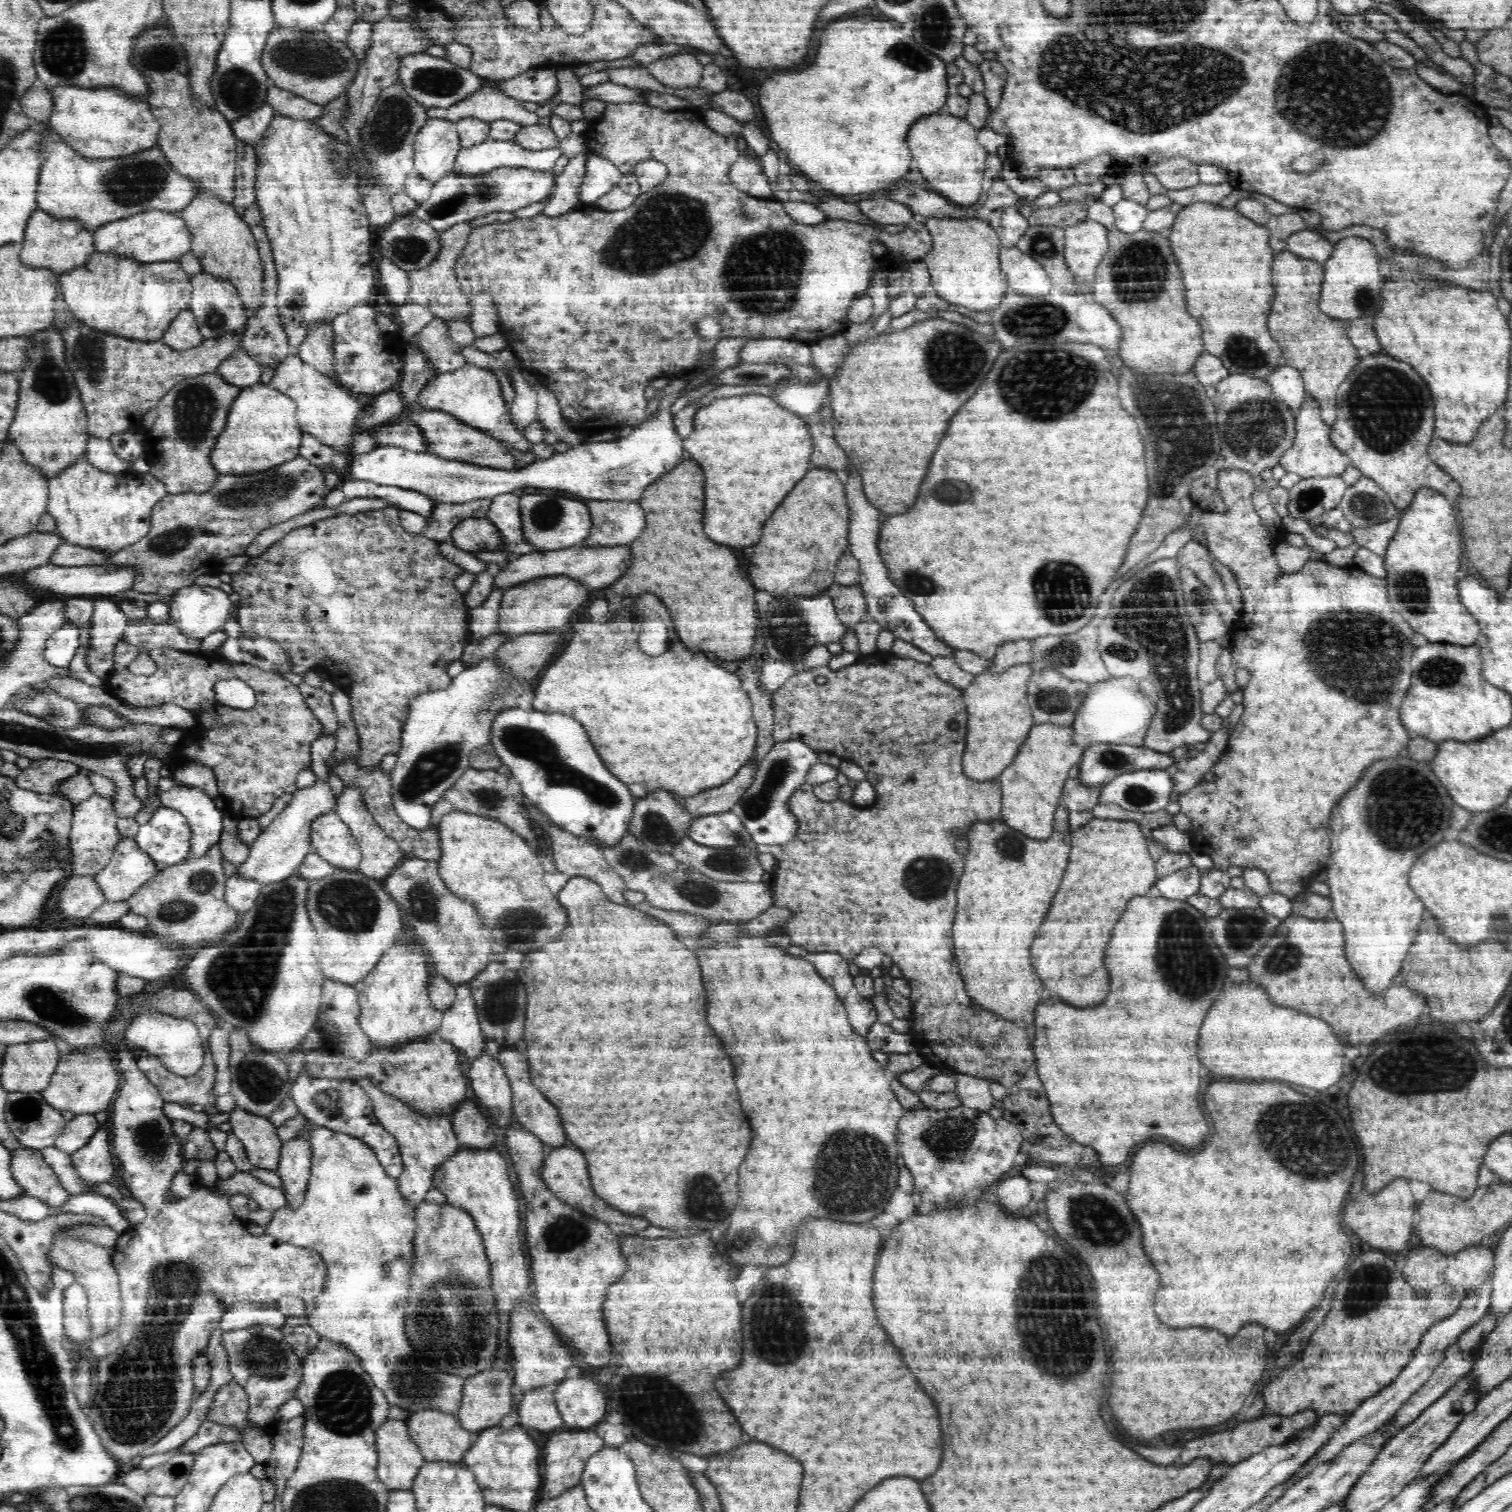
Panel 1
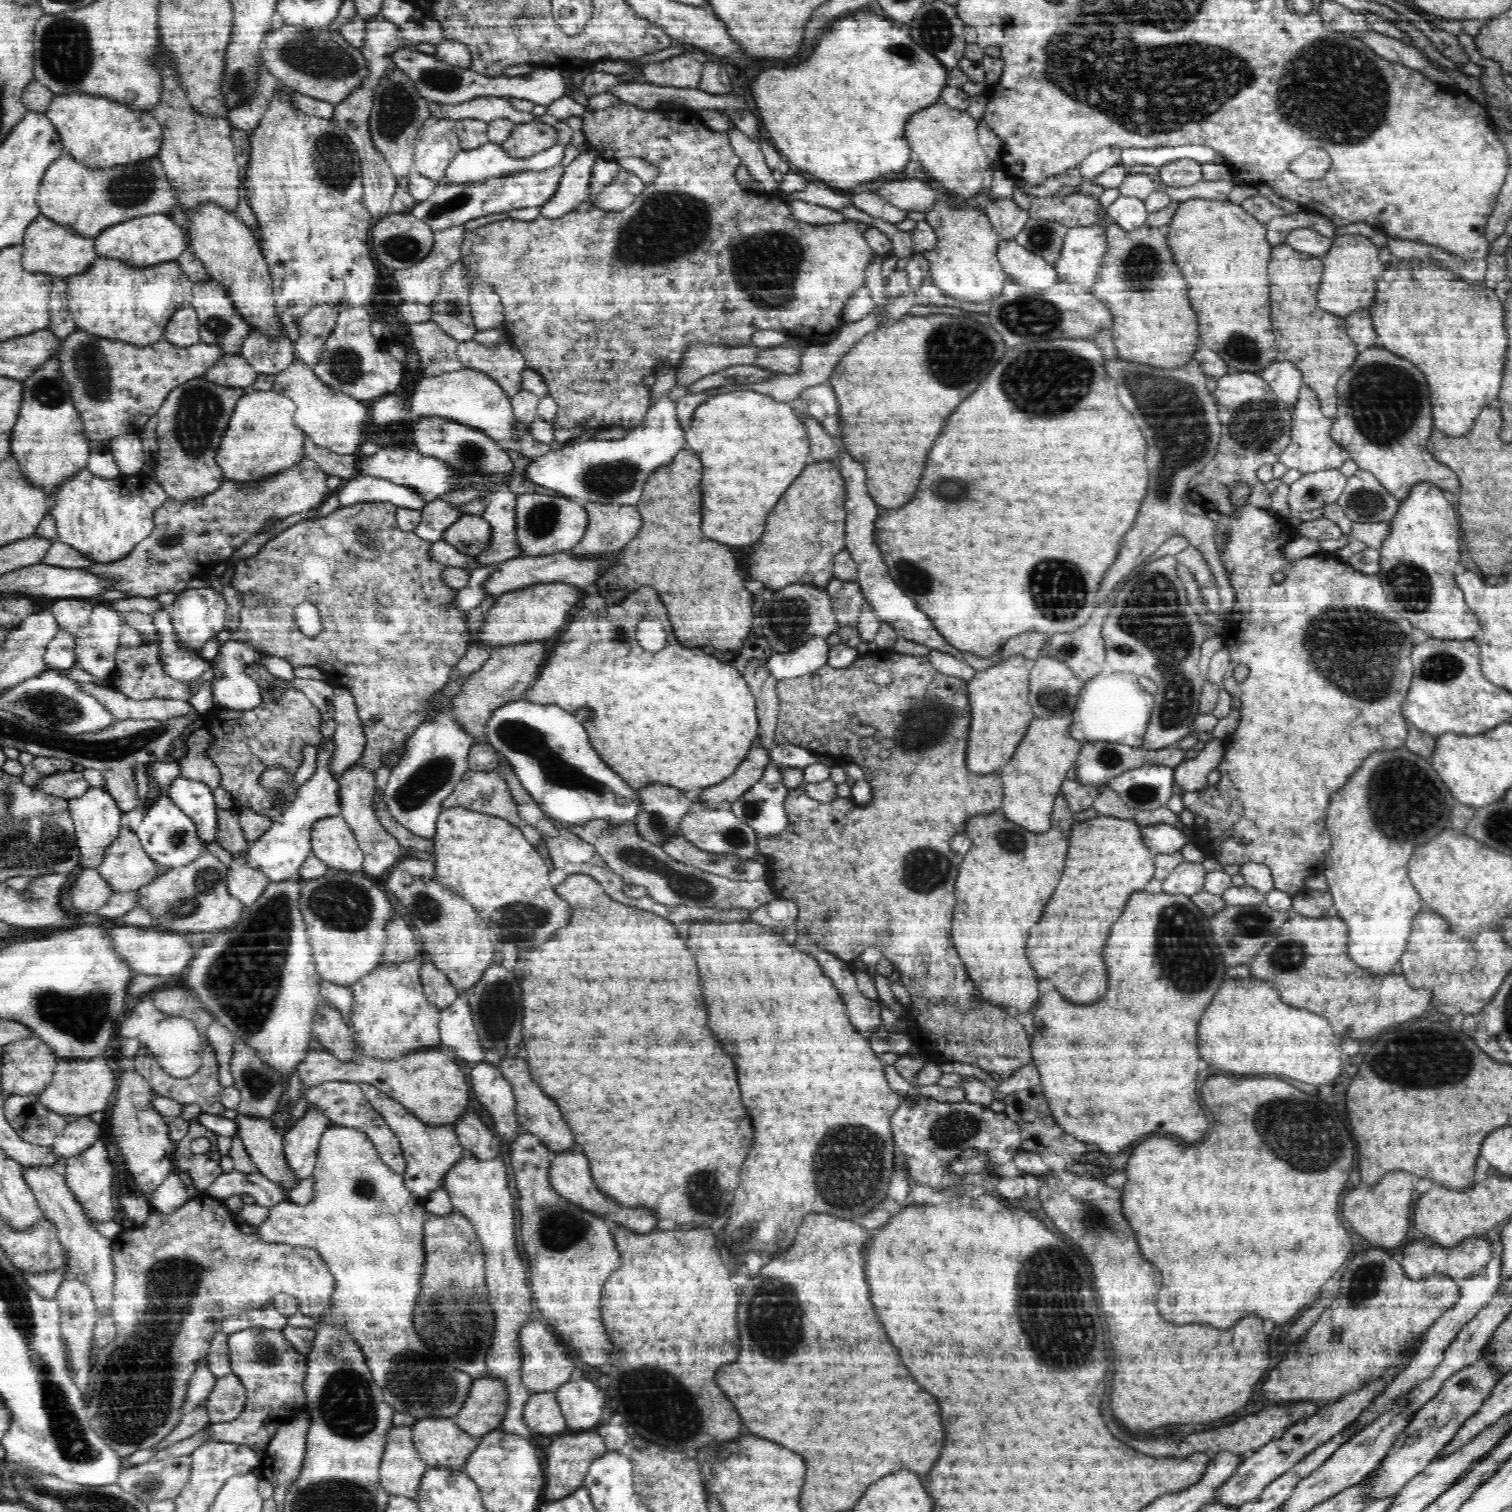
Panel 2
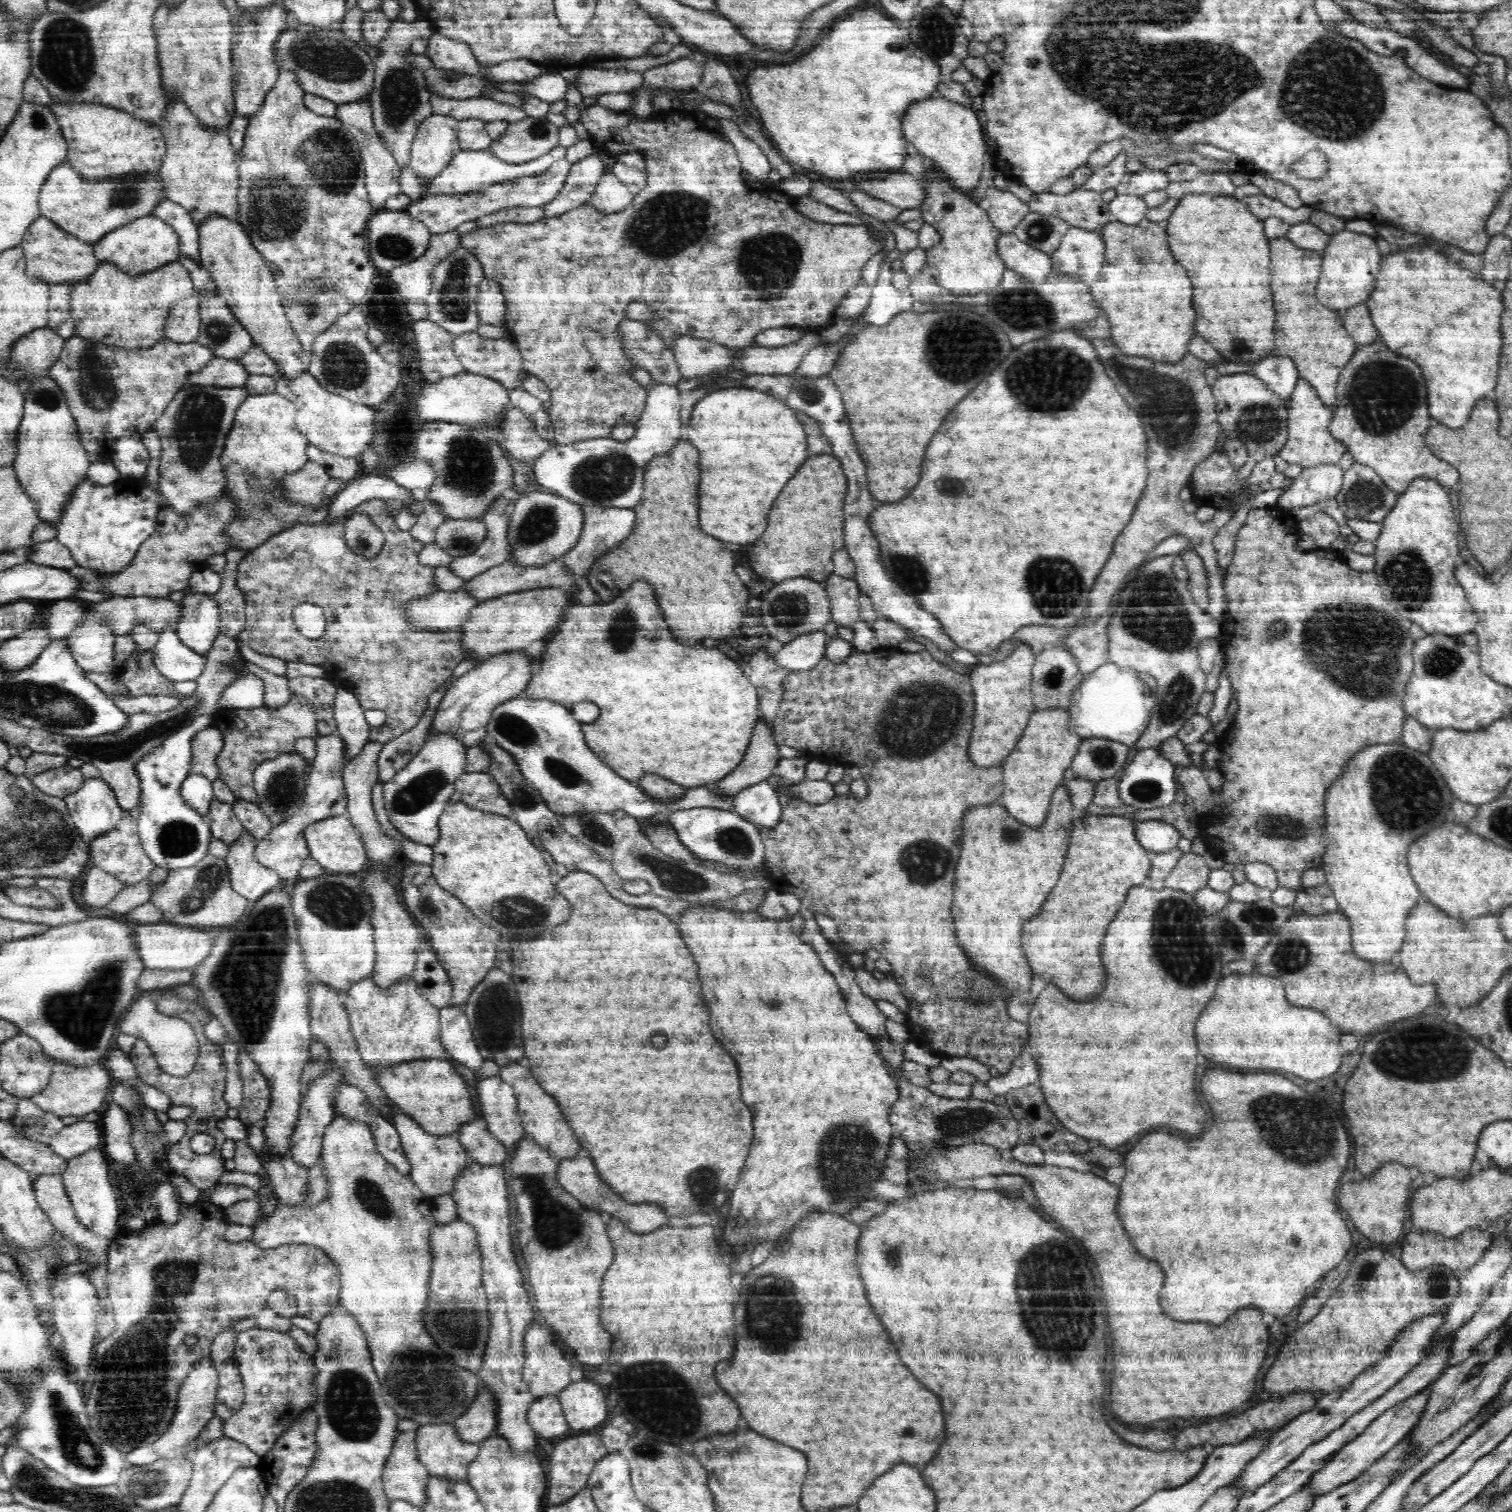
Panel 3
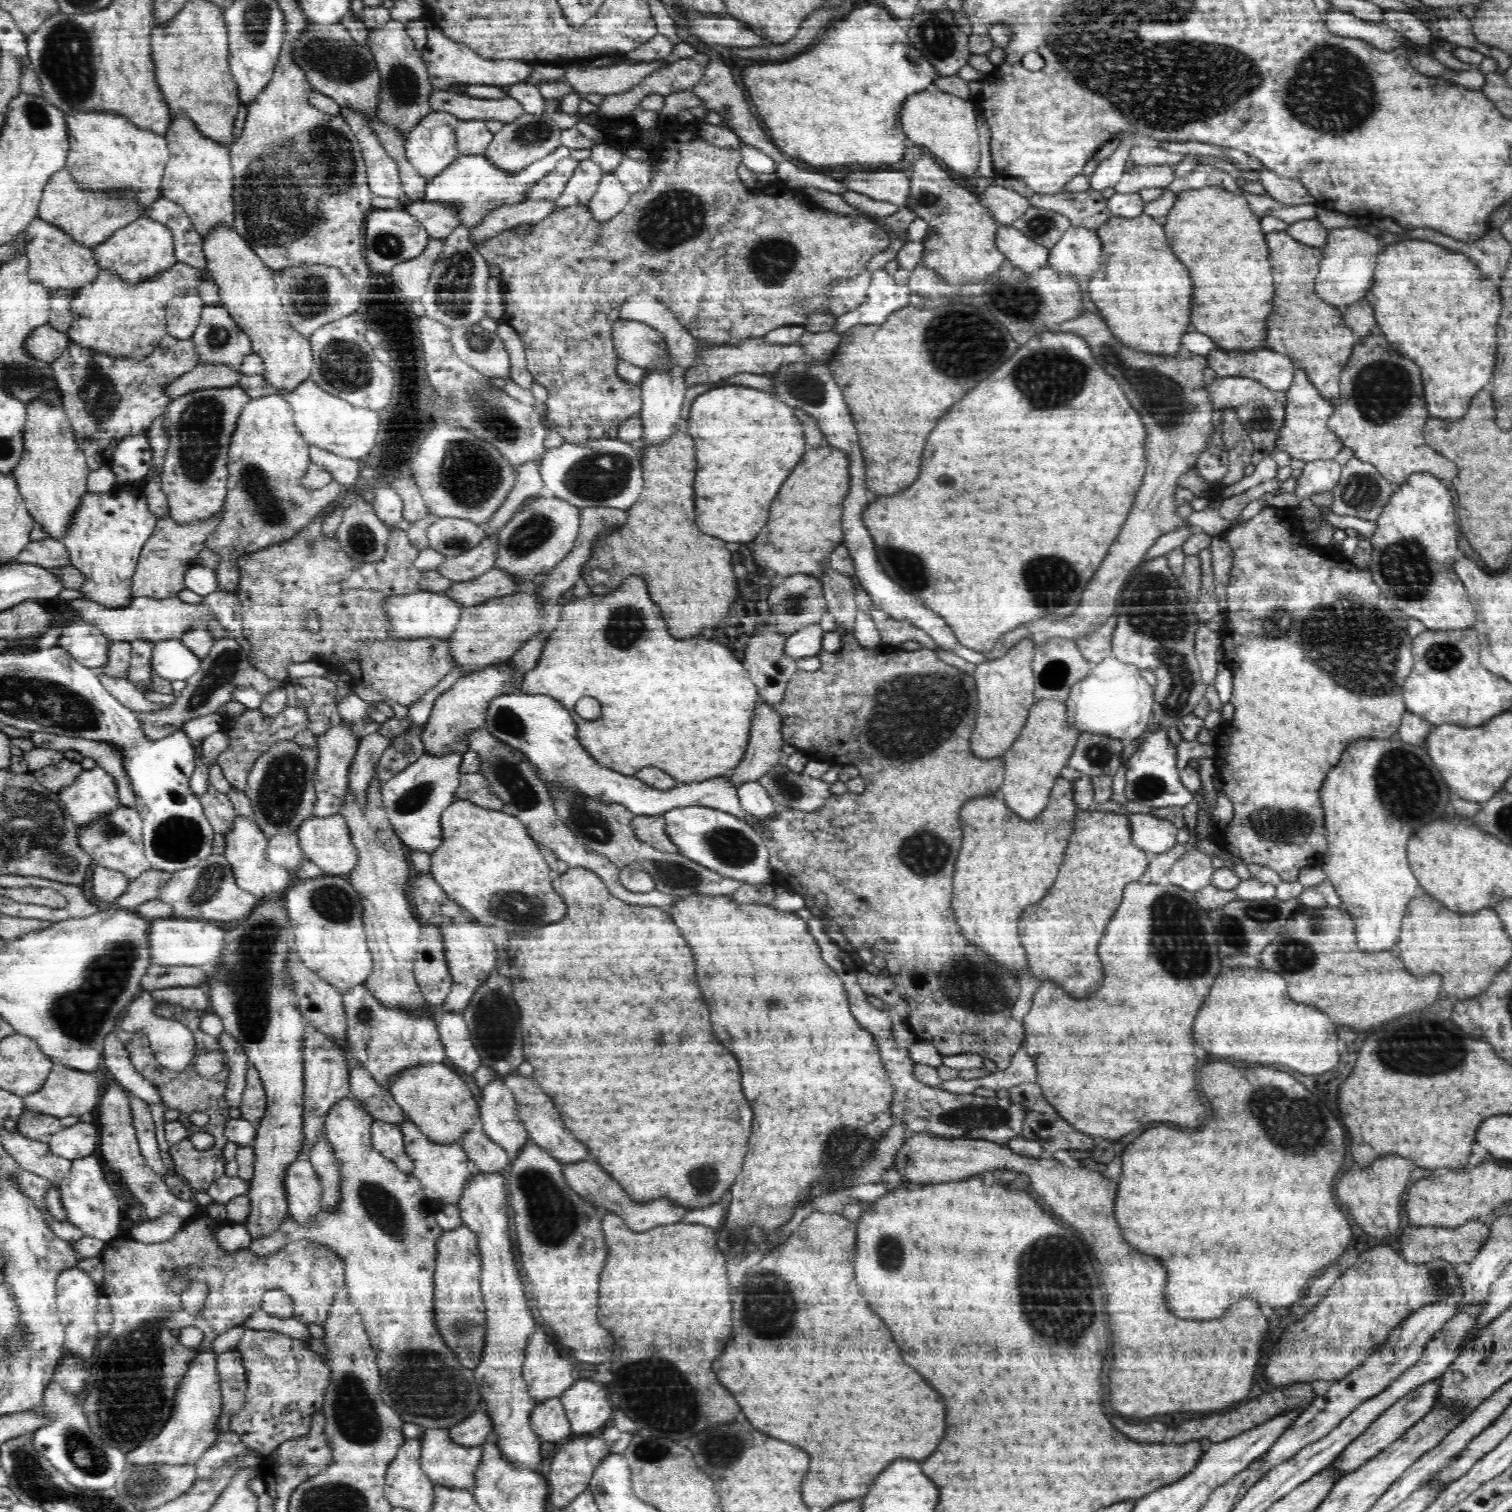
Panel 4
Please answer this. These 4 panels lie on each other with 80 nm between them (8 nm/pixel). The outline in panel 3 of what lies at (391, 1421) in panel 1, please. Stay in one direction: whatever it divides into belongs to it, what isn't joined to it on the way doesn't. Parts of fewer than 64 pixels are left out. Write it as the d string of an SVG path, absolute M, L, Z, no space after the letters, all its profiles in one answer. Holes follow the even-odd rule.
M399 1431L390 1454L381 1474L388 1500L406 1500L415 1507L424 1508L430 1473L417 1455L415 1432Z

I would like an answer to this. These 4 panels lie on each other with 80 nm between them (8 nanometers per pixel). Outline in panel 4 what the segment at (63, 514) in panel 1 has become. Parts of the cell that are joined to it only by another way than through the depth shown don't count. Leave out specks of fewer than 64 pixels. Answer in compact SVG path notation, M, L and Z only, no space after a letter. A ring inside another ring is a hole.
M116 484L108 492L85 492L74 522L62 540L68 549L71 565L86 579L79 590L85 595L84 600L112 611L133 606L133 578L139 556L158 519L148 509L143 487L123 492Z

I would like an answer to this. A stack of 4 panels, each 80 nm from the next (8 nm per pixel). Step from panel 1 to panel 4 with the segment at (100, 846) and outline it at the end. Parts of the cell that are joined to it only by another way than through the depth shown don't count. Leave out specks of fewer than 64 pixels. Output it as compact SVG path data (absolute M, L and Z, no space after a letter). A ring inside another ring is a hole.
M100 765L83 769L74 784L62 788L58 792L60 800L78 828L90 826L92 819L110 813L120 805L117 795L117 783L112 773L108 773Z

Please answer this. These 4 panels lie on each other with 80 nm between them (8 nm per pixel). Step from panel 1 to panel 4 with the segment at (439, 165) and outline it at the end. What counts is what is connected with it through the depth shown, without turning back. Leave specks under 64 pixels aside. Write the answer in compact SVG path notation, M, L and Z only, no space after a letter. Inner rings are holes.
M432 112L423 117L410 132L406 134L405 154L412 166L427 180L433 180L450 163L461 156L457 148L457 126L461 121L448 112Z

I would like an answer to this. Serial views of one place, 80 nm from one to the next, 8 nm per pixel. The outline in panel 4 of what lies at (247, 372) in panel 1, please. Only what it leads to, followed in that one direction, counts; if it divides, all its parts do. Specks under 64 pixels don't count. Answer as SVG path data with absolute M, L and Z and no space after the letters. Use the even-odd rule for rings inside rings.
M201 364L176 380L170 381L161 390L170 395L170 398L177 399L192 391L238 386L241 374L242 372L234 372L230 368Z

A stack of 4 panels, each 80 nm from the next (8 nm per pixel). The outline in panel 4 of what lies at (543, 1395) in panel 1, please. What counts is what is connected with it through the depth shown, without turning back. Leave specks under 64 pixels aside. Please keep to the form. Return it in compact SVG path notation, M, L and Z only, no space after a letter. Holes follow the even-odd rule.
M559 1397L537 1403L530 1415L530 1422L540 1440L562 1440L572 1434L570 1421Z

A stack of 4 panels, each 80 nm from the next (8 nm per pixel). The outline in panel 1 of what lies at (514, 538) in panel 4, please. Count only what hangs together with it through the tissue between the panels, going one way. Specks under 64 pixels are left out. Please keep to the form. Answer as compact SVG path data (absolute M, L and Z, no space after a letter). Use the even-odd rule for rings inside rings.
M519 493L519 510L523 538L531 544L533 550L557 551L579 546L590 536L592 519L586 502L562 498L560 494Z

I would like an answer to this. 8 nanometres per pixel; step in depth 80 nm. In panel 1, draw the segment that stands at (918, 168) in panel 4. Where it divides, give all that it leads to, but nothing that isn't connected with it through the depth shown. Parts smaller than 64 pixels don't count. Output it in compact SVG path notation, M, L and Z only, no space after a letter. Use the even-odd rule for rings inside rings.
M930 217L925 226L933 244L923 258L931 276L932 290L940 298L976 312L998 308L1006 296L1008 281L999 261L1002 244L989 220Z

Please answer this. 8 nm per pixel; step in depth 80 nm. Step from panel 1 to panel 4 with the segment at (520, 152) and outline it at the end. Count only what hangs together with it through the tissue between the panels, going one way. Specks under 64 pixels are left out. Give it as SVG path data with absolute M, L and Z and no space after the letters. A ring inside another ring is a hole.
M559 147L557 151L549 156L538 160L526 167L518 174L507 176L502 170L497 170L485 159L485 155L461 155L453 163L450 163L446 170L442 171L433 180L428 180L425 186L424 200L431 203L438 203L439 206L455 210L460 221L460 227L472 230L478 226L484 216L495 208L504 205L515 205L525 200L527 190L538 180L544 178L549 172L556 168L556 165L563 159L570 157L570 149Z

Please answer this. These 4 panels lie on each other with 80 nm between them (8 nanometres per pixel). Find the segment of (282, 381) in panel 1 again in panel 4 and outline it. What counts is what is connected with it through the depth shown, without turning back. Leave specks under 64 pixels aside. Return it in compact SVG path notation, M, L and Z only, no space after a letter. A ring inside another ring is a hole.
M312 379L302 382L294 392L282 392L294 413L294 422L308 444L324 448L344 458L364 458L376 444L380 430L377 411L357 407L322 390Z

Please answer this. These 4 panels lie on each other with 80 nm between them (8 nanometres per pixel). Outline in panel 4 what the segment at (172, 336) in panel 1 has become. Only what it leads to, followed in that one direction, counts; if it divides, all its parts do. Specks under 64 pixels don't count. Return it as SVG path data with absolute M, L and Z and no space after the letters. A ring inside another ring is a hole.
M196 289L171 297L166 306L167 334L177 337L178 340L190 339L204 307Z

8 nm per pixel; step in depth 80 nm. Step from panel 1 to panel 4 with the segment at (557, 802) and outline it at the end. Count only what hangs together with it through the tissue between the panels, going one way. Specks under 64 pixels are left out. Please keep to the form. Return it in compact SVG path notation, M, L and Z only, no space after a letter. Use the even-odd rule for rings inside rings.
M518 690L496 697L487 706L486 720L483 721L482 726L500 742L525 754L533 764L533 768L537 770L537 776L545 784L548 792L550 783L558 783L570 791L578 791L585 796L600 797L606 803L617 801L638 816L653 817L666 812L667 809L683 805L702 805L728 811L750 826L764 823L764 818L754 816L753 813L746 812L742 808L730 772L690 784L677 782L674 788L660 789L638 780L635 776L624 776L598 764L596 759L582 747L582 743L578 742L578 738L575 738L580 733L575 730L574 719L571 718L570 712L553 697L544 693L530 694Z

